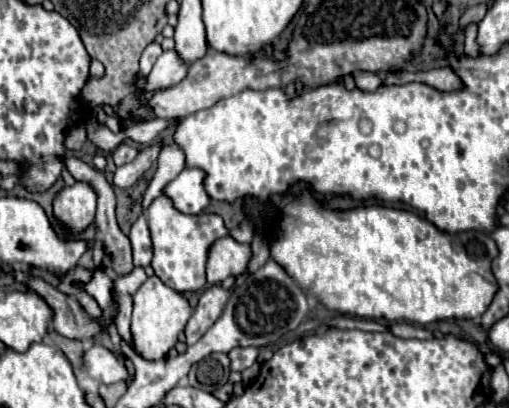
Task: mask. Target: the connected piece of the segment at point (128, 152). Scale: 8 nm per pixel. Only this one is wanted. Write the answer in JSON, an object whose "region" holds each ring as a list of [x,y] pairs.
{"region":[[[119,144],[117,150],[113,152],[113,160],[115,160],[117,166],[123,166],[123,164],[127,164],[127,162],[133,162],[133,160],[137,158],[137,154],[139,154],[137,148],[127,146],[127,144]]]}

